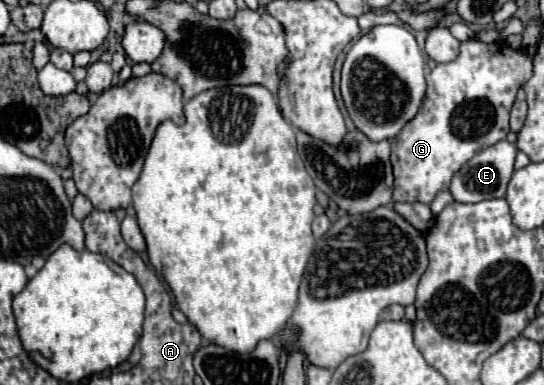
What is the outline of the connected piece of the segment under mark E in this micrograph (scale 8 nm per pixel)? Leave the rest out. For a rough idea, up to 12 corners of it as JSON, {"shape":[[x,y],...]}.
{"shape":[[499,141],[451,179],[459,203],[505,197],[517,147]]}

